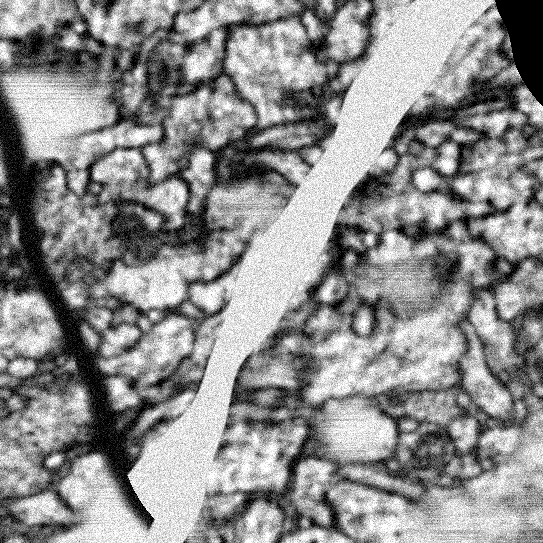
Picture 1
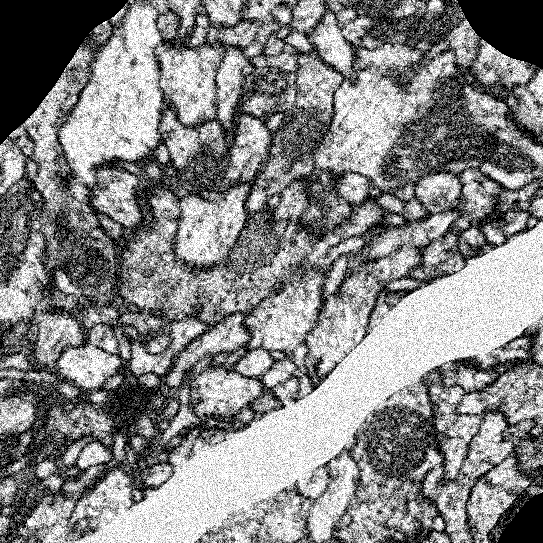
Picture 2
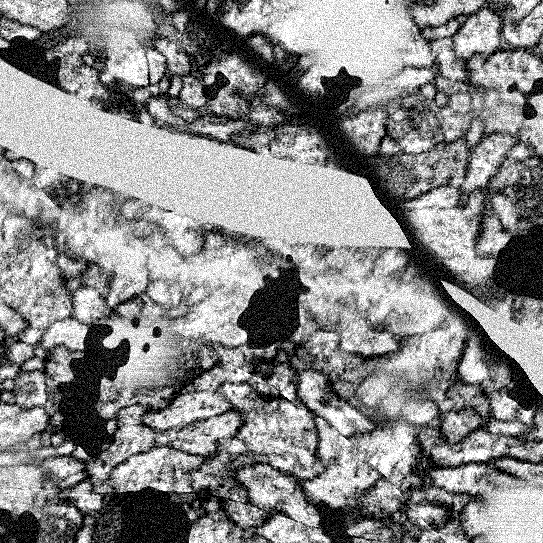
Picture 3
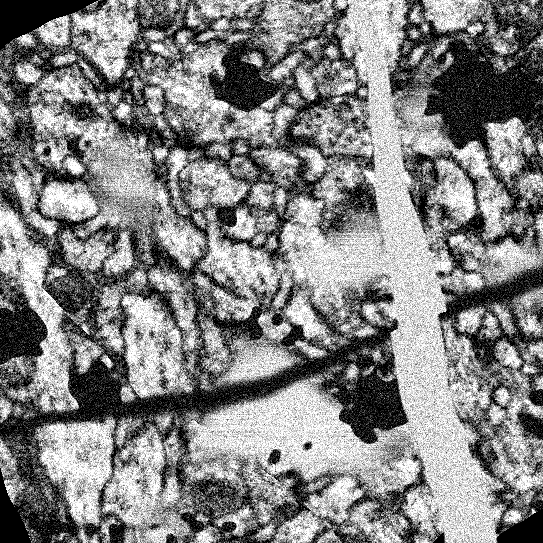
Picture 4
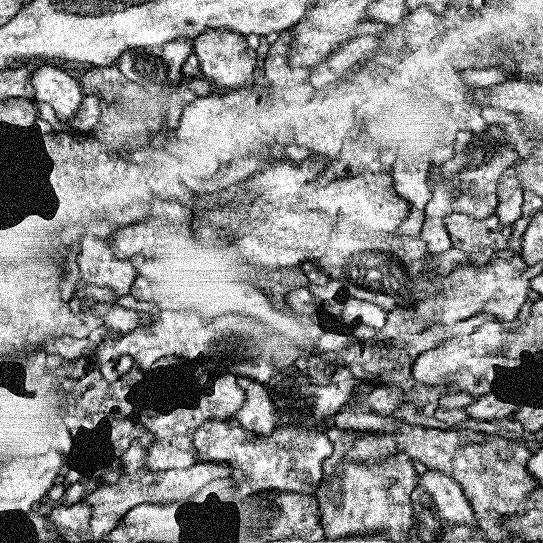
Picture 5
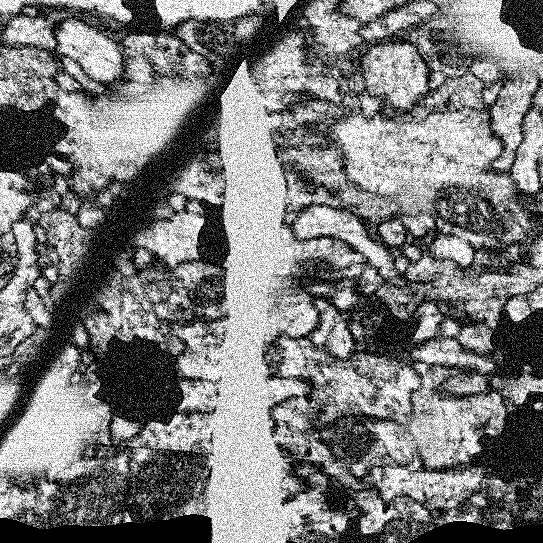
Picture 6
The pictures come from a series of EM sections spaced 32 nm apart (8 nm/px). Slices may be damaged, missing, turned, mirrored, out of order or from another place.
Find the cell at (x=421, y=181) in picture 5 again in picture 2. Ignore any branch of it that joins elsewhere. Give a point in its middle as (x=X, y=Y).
(x=331, y=47)

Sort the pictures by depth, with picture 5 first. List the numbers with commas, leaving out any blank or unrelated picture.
5, 6, 1, 4, 3, 2

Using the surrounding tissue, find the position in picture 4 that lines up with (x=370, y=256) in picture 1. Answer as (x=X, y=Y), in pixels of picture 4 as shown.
(x=368, y=365)

